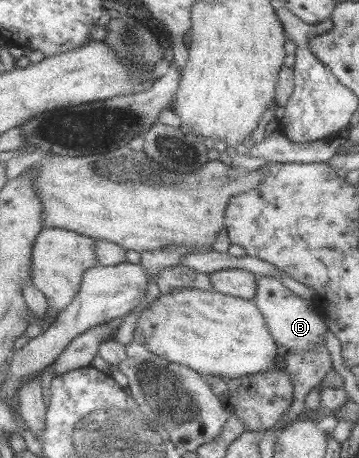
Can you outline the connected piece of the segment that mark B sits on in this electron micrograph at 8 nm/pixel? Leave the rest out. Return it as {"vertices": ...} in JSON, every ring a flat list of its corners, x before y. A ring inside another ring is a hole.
{"vertices":[[259,276,256,278,256,294,253,300,277,347,283,353,303,354,324,345,325,331,328,329,325,319,317,312,311,299,296,296,273,276]]}

